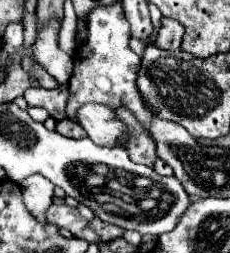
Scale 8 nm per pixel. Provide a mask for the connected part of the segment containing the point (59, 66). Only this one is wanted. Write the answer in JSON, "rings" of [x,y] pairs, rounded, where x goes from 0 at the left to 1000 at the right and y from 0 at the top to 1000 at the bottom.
{"rings":[[[222,71],[187,95],[152,174],[143,174],[143,237],[178,253],[239,316],[248,332],[291,332],[317,277],[317,237],[300,213],[257,198],[248,182],[248,134],[265,119],[265,79]]]}

